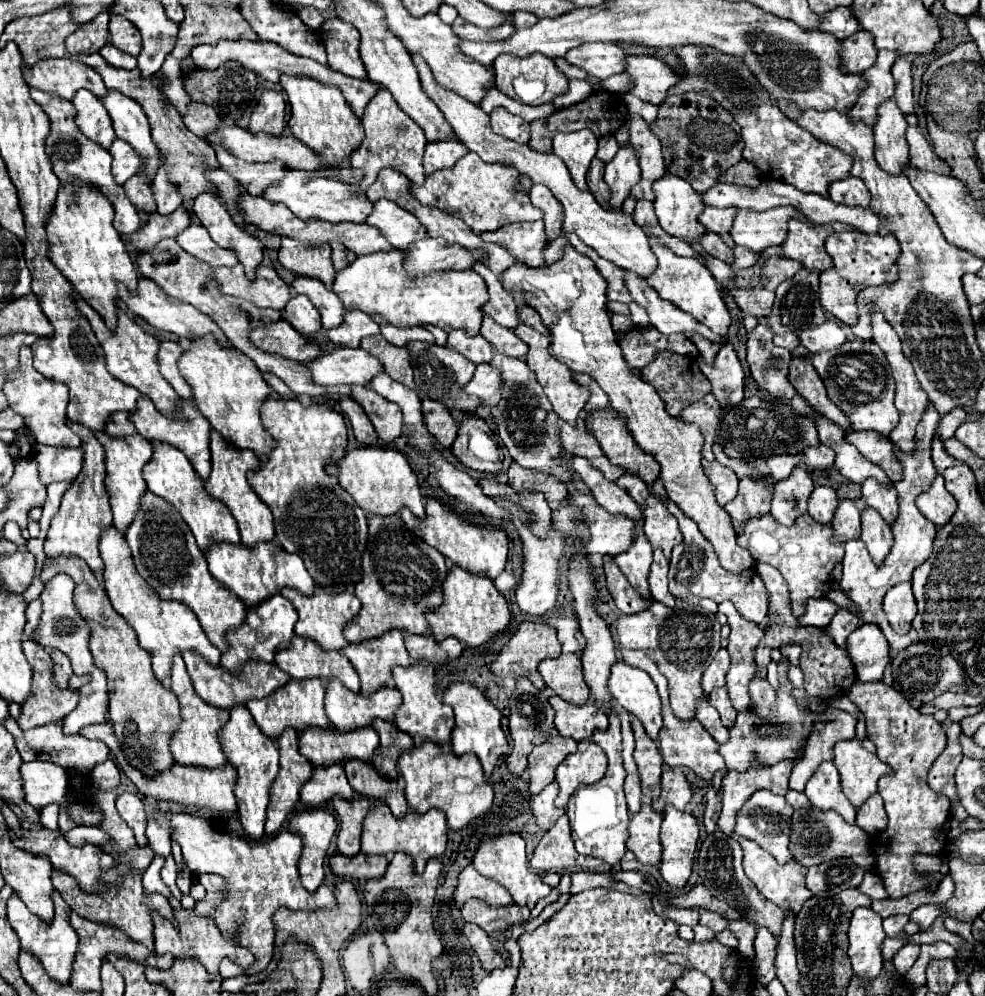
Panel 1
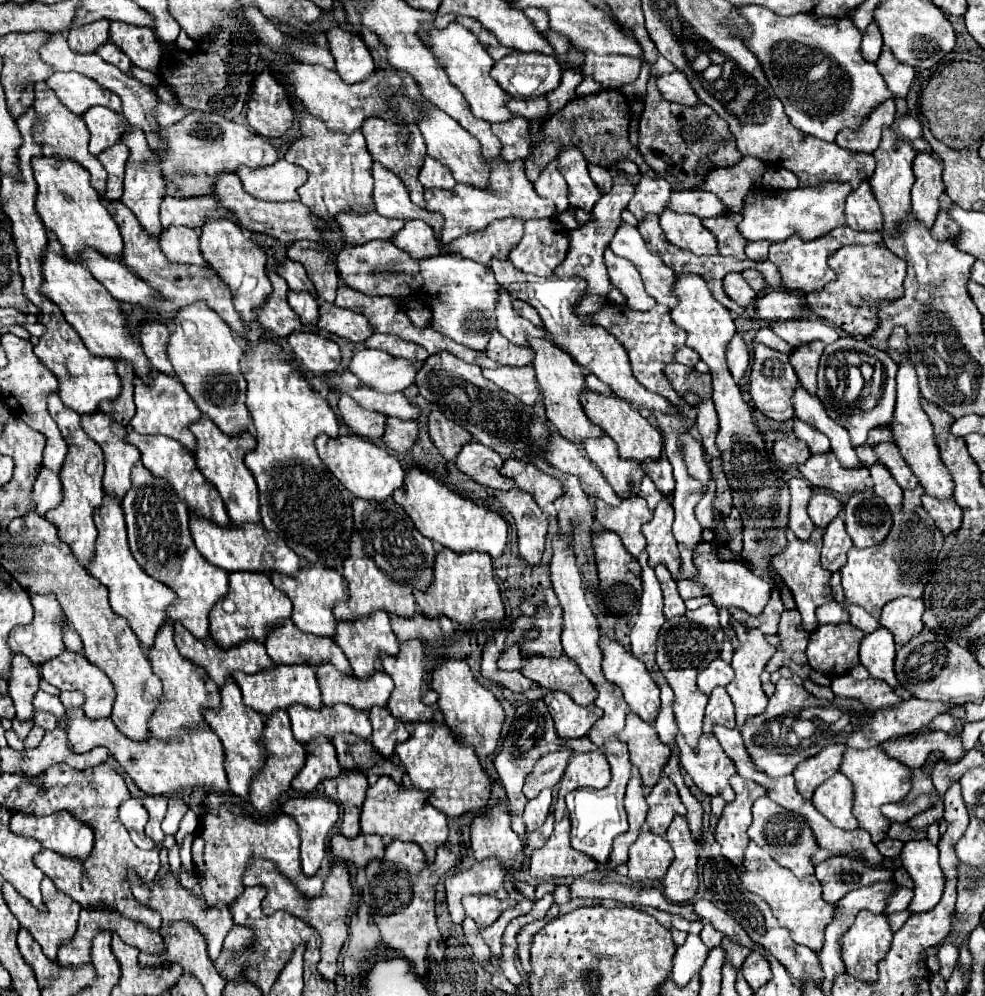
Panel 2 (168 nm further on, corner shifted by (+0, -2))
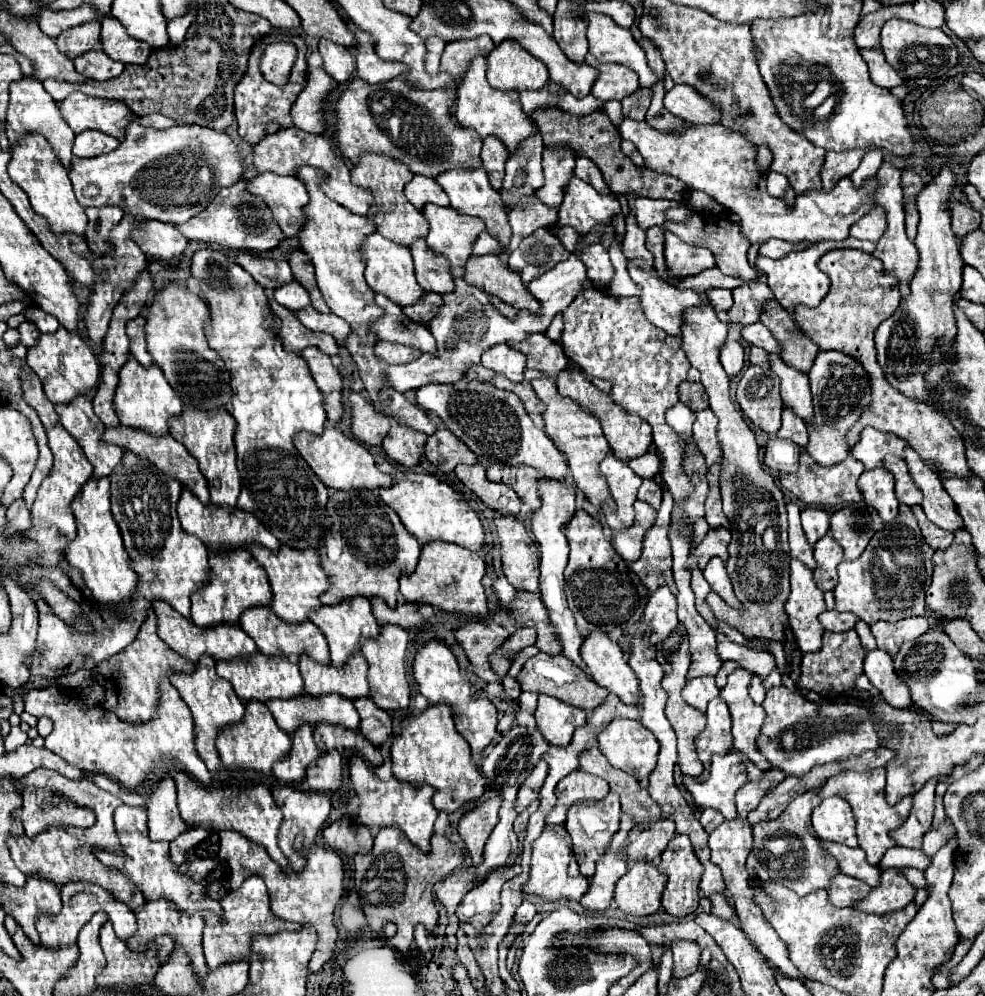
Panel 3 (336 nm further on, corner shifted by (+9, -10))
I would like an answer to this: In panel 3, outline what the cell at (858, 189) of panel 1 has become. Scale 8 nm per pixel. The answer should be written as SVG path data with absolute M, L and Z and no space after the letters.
M873 208L869 214L865 214L859 222L851 226L851 236L857 240L871 240L877 242L887 230L887 218L883 208Z

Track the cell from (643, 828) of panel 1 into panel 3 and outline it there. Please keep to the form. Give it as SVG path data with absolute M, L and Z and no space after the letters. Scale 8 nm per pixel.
M653 862L629 864L629 872L617 882L615 902L625 914L647 916L661 908L665 876Z

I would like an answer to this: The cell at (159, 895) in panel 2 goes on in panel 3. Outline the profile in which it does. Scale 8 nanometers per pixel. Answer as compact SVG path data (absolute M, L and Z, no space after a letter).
M121 804L115 810L115 830L119 836L119 844L123 848L123 856L111 854L111 852L101 852L95 848L95 856L111 868L121 870L125 876L129 876L137 886L143 890L145 900L157 900L157 898L167 898L171 900L181 912L185 914L197 914L197 912L221 912L221 904L217 900L207 898L207 892L203 890L201 884L193 882L189 876L183 876L183 872L171 862L169 858L169 842L153 842L147 832L147 810L143 806L127 806Z

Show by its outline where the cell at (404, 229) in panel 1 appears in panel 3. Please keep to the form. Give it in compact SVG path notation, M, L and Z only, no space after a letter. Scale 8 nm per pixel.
M423 238L415 240L409 250L411 250L413 260L415 260L417 282L423 290L437 292L443 296L455 288L449 260L443 254L435 254Z

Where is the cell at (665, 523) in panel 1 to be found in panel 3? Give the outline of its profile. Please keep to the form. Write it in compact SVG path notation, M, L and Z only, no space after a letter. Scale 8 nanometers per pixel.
M665 484L663 486L663 504L659 508L655 526L647 530L643 542L643 554L637 562L631 564L631 570L639 576L643 586L649 592L655 592L661 586L669 586L671 592L677 592L673 570L671 570L671 542L669 542L669 514L673 508L673 496Z

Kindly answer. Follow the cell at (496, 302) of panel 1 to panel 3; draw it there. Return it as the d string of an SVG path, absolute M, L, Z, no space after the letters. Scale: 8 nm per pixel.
M531 334L527 340L519 344L511 344L515 350L527 356L527 368L535 368L545 372L549 378L557 378L561 370L567 368L567 356L561 344L547 340L545 334Z

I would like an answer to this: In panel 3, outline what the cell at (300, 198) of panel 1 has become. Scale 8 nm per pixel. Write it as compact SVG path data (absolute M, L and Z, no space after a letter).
M373 232L371 236L367 236L367 242L363 244L361 252L367 260L365 280L377 294L387 296L391 302L395 302L397 306L403 306L403 308L413 306L413 304L419 302L419 298L423 296L423 288L417 284L413 258L411 258L409 248L383 238L379 232Z

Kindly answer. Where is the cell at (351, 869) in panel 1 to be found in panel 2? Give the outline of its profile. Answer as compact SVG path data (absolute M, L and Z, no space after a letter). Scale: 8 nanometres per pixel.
M334 834L330 840L332 854L342 860L350 862L356 868L366 868L372 860L382 860L386 846L380 836L356 836L356 840L348 840L344 836Z

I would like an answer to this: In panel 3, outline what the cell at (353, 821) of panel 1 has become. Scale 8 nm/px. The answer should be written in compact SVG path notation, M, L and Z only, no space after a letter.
M323 752L317 764L307 768L307 784L311 790L339 790L341 788L341 756L339 752Z

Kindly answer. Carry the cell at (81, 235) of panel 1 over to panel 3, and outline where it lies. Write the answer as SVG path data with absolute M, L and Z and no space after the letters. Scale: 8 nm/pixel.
M27 134L19 140L19 144L11 146L11 160L9 160L9 176L15 184L19 184L25 194L31 200L31 206L37 214L43 214L49 222L49 226L61 234L61 232L77 232L83 236L85 226L87 226L87 216L85 216L85 208L79 206L73 188L71 188L71 180L67 176L67 168L63 168L63 164L59 164L59 158L55 156L55 152L51 152L51 146L47 144L47 140L43 140L43 136L39 134Z

